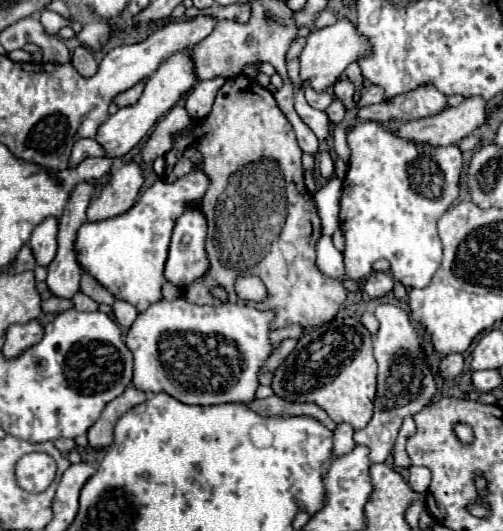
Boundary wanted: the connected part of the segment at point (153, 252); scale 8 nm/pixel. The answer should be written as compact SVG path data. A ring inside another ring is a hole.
M200 167L178 177L174 183L158 179L126 213L104 221L84 223L76 237L76 251L82 269L110 289L116 299L124 299L138 311L146 311L152 303L162 299L162 285L166 283L164 265L176 219L194 205L200 205L208 185L208 175Z

